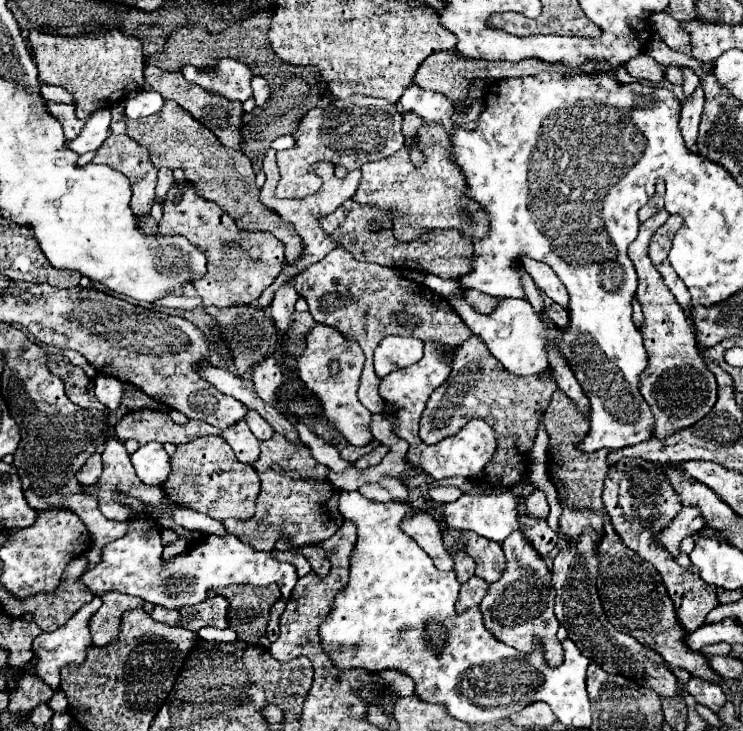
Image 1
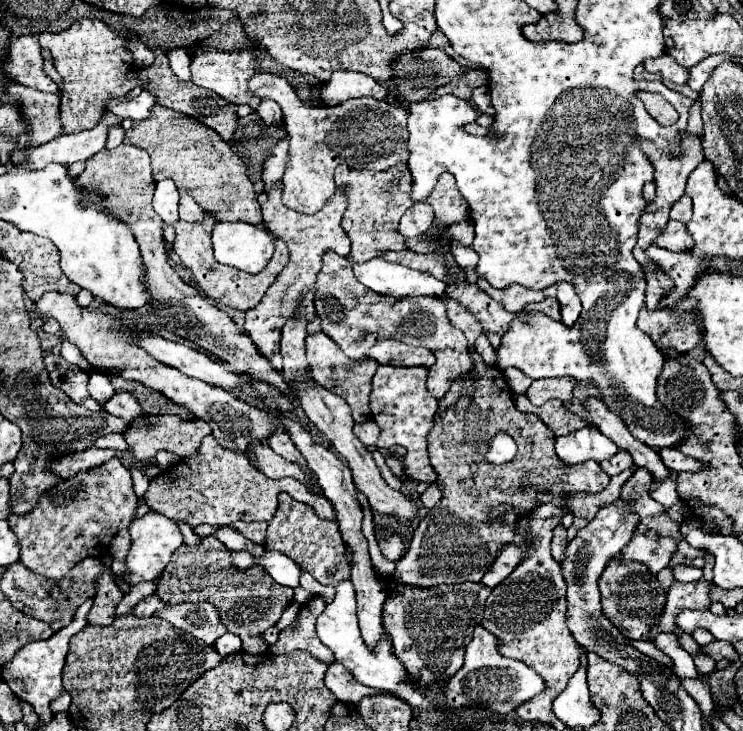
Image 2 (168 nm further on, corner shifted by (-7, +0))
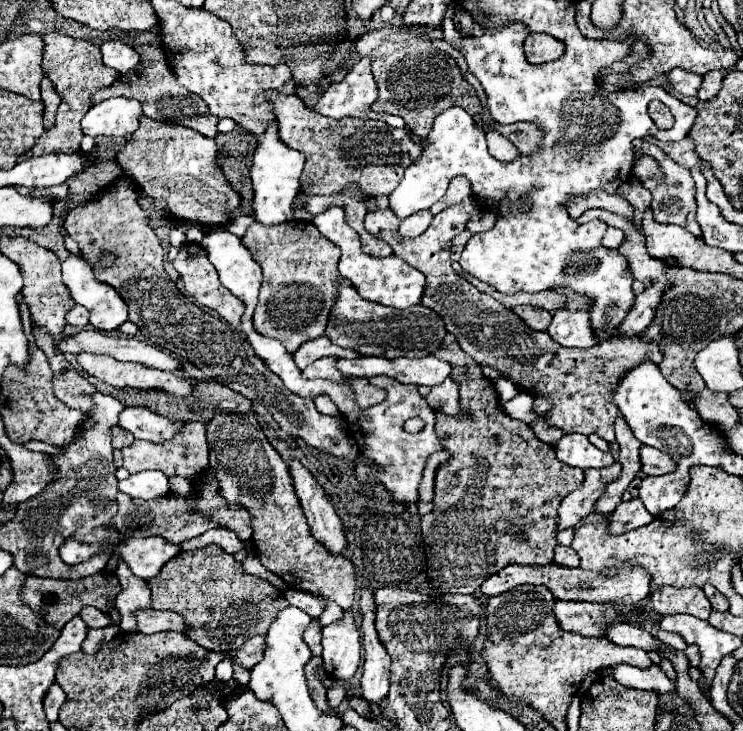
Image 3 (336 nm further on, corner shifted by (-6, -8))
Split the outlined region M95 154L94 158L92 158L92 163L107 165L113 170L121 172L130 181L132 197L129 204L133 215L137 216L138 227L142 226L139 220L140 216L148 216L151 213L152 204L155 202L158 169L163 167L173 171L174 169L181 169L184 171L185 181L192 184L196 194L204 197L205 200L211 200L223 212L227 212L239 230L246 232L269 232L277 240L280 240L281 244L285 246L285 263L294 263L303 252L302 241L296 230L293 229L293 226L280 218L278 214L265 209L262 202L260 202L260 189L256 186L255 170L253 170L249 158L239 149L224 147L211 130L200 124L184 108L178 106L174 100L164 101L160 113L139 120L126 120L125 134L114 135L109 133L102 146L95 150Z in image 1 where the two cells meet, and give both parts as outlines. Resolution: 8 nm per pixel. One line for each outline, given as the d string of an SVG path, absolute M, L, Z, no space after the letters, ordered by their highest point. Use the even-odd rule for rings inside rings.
M174 100L164 101L160 113L139 120L126 120L126 135L136 144L144 147L150 153L150 163L157 169L166 167L169 170L181 169L184 171L185 181L192 184L196 194L211 200L223 212L234 220L237 228L246 232L269 232L280 240L285 246L285 263L294 263L303 252L303 244L293 226L285 222L278 214L265 209L259 199L260 189L255 183L255 170L249 158L239 149L224 147L211 130L200 124L198 120L189 115L184 108L178 106Z
M109 133L108 138L104 140L102 146L98 150L95 150L95 154L94 158L92 158L92 163L107 165L113 170L121 172L130 181L132 197L129 204L133 215L137 216L138 227L141 227L140 216L148 216L151 213L152 204L155 202L158 169L150 163L150 153L144 147L136 144L126 133L120 135Z

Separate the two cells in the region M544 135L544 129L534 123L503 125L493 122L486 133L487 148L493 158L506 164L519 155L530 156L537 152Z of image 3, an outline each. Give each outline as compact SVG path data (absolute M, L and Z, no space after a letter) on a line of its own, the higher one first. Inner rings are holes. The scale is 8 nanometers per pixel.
M492 123L491 128L505 136L519 150L519 155L530 156L537 152L544 139L544 129L534 123L514 123L514 125L503 125Z
M493 128L487 130L486 140L489 154L503 164L514 161L519 156L519 150L516 149L516 146Z

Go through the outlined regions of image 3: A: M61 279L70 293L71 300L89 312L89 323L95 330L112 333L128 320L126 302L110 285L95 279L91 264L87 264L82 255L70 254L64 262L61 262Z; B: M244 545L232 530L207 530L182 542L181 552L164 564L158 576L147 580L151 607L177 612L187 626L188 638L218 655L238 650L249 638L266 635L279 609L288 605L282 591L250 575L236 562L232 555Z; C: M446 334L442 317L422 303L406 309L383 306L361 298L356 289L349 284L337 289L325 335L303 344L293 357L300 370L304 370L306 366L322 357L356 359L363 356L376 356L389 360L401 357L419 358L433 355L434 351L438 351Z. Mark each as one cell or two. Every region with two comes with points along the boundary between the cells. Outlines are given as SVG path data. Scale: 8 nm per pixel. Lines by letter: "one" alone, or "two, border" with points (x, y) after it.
A: one
B: two, border (181, 551), (215, 543), (224, 551), (232, 554)
C: two, border (325, 334), (338, 346), (350, 347), (361, 356)

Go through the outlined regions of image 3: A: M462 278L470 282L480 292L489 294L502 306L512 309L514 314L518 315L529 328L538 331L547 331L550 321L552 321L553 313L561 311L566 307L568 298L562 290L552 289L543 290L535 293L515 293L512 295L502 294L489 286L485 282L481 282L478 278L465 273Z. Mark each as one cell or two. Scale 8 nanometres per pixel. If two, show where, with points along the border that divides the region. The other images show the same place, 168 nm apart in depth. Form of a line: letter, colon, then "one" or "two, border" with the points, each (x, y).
A: two, border (510, 308), (518, 304), (528, 304), (552, 313)

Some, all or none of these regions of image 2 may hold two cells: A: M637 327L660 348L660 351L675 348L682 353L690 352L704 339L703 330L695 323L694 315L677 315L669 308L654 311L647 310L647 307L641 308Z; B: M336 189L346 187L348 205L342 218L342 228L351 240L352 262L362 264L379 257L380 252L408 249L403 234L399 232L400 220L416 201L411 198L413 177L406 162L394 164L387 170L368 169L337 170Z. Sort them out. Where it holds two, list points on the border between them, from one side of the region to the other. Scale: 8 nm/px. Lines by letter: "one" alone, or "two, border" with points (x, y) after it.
A: one
B: one

